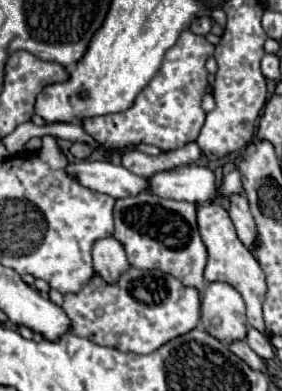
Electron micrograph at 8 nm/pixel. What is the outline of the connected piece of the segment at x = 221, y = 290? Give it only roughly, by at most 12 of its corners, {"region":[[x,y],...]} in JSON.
{"region":[[229,283],[203,291],[201,323],[225,345],[245,339],[245,303]]}

